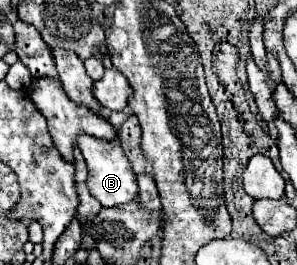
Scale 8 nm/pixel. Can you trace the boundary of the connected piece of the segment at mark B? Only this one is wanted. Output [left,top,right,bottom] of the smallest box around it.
[77,111,137,207]

